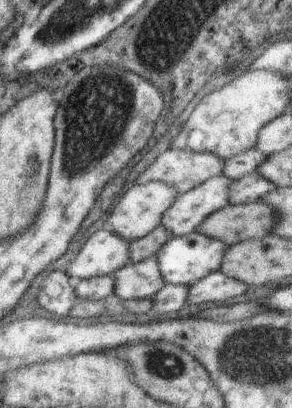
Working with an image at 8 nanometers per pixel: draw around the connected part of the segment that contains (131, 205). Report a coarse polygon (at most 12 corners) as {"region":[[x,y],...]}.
{"region":[[129,185],[106,226],[129,243],[162,224],[178,189]]}

